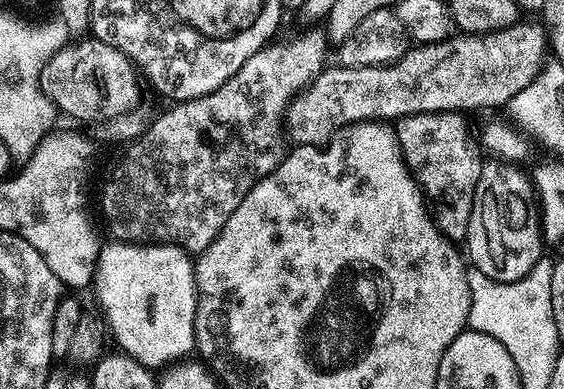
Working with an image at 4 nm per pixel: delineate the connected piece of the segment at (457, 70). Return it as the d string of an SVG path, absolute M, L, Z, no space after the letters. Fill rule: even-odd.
M521 19L517 21L515 25L511 25L505 29L499 29L493 33L486 33L483 35L478 33L465 33L463 35L453 35L447 37L444 41L435 41L429 45L423 43L417 44L415 47L409 48L404 56L399 57L398 60L392 62L390 65L371 65L370 67L358 67L357 69L354 67L346 67L345 65L335 67L336 69L326 67L308 84L307 89L301 89L295 97L291 98L286 112L286 129L290 134L290 137L290 132L292 132L293 142L295 142L296 145L323 146L325 143L331 141L338 129L342 129L346 125L353 125L356 121L382 121L385 123L392 123L399 118L409 117L415 113L442 113L447 111L469 111L468 109L484 108L496 109L499 105L501 108L507 106L508 101L514 99L514 95L518 95L518 91L522 91L522 87L530 87L530 83L541 71L546 60L544 49L546 53L548 48L548 38L543 24L536 22L535 25L532 21Z

